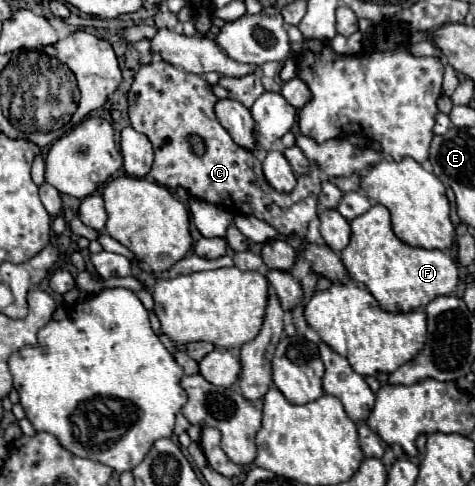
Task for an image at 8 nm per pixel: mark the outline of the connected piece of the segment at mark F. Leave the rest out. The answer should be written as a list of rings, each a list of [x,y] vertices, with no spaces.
[[[381,204],[369,208],[369,212],[357,216],[351,222],[351,242],[341,252],[341,262],[343,262],[345,270],[349,272],[351,280],[363,284],[371,292],[371,296],[381,304],[381,310],[385,310],[385,312],[411,312],[417,308],[425,308],[435,296],[451,294],[457,286],[457,266],[451,260],[451,256],[441,250],[413,248],[413,246],[401,242],[391,230],[389,210]]]

